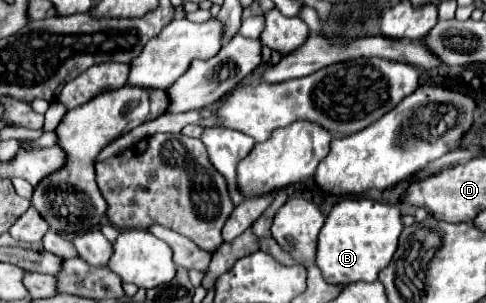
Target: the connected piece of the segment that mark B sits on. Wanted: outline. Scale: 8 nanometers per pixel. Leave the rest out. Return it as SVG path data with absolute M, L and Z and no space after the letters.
M344 198L330 210L316 246L316 266L330 284L350 284L350 282L374 282L380 270L392 260L398 236L402 232L400 210L392 204L382 204L376 200L352 200Z

